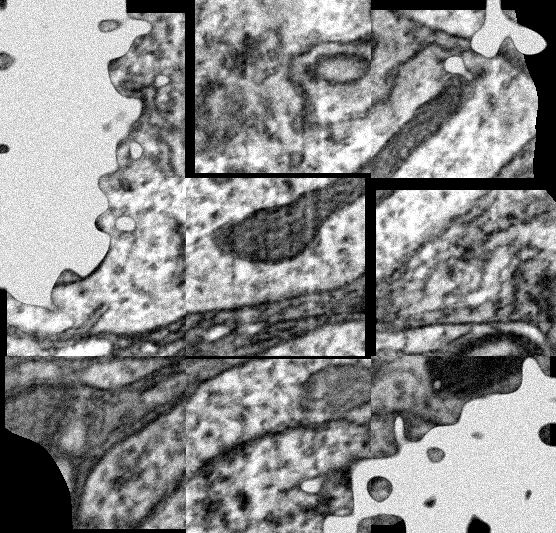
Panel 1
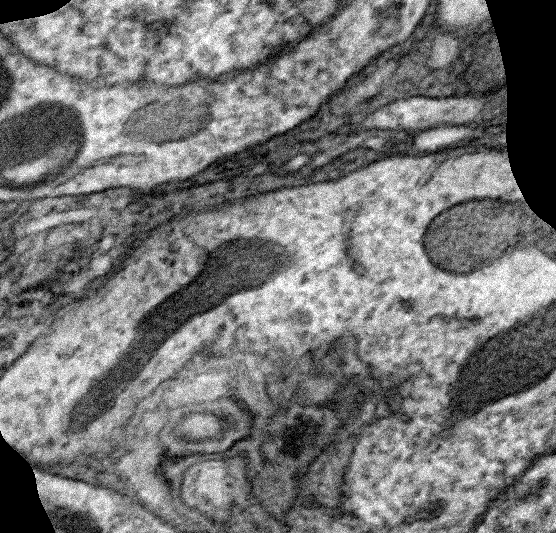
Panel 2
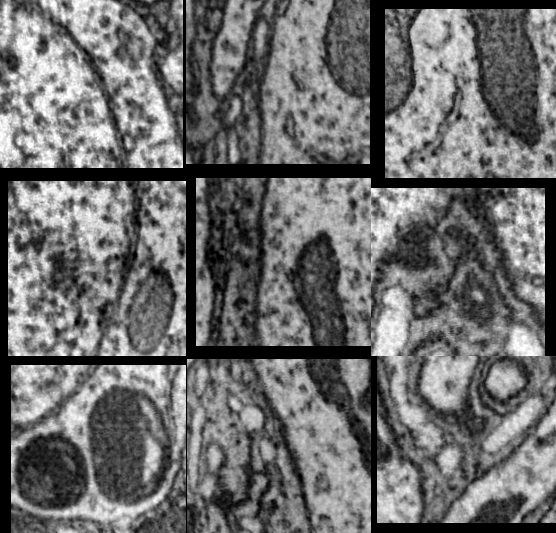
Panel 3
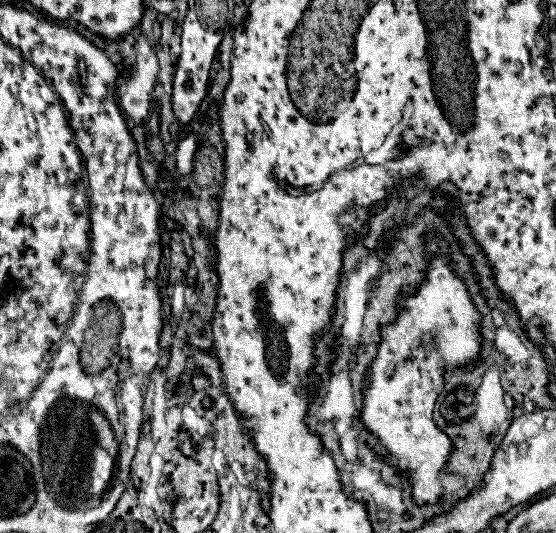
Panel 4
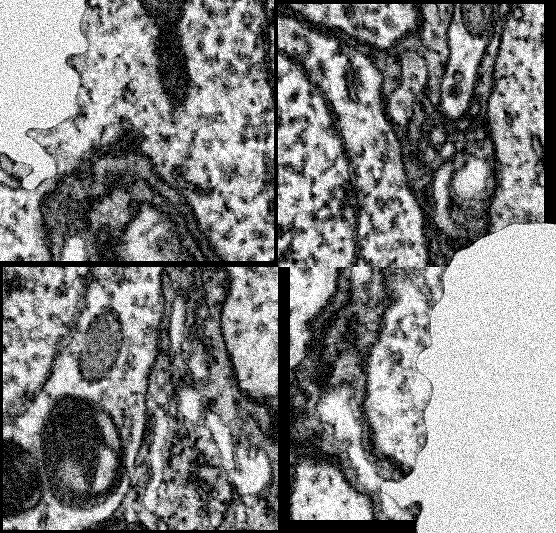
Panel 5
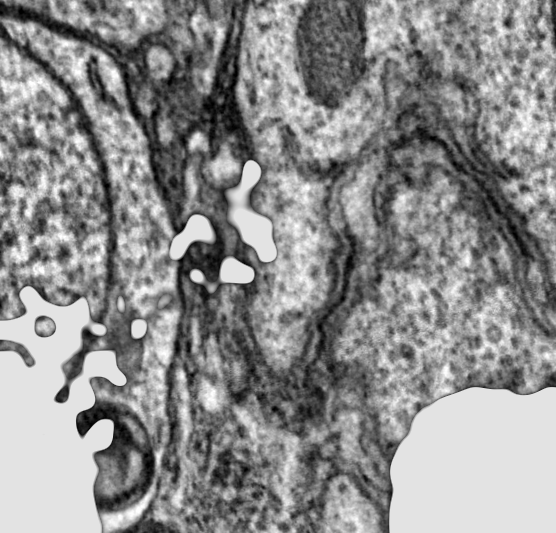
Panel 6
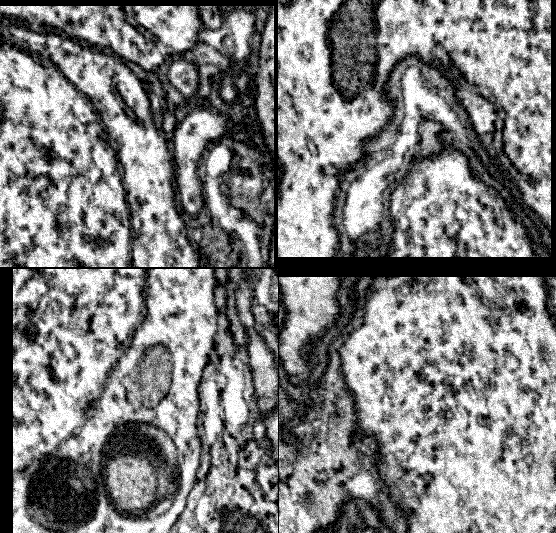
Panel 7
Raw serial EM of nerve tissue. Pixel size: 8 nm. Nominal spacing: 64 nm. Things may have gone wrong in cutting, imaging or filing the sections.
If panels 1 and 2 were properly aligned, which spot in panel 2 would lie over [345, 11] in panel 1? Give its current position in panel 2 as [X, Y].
[198, 484]

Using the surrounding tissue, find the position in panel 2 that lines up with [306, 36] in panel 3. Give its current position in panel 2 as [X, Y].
[460, 181]

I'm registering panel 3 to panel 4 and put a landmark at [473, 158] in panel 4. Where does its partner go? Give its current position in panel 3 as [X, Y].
[529, 151]

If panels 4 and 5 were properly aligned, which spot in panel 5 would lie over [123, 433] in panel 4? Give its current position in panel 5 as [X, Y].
[125, 430]

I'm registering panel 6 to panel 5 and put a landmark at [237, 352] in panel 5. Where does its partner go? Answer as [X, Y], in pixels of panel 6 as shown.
[259, 346]

